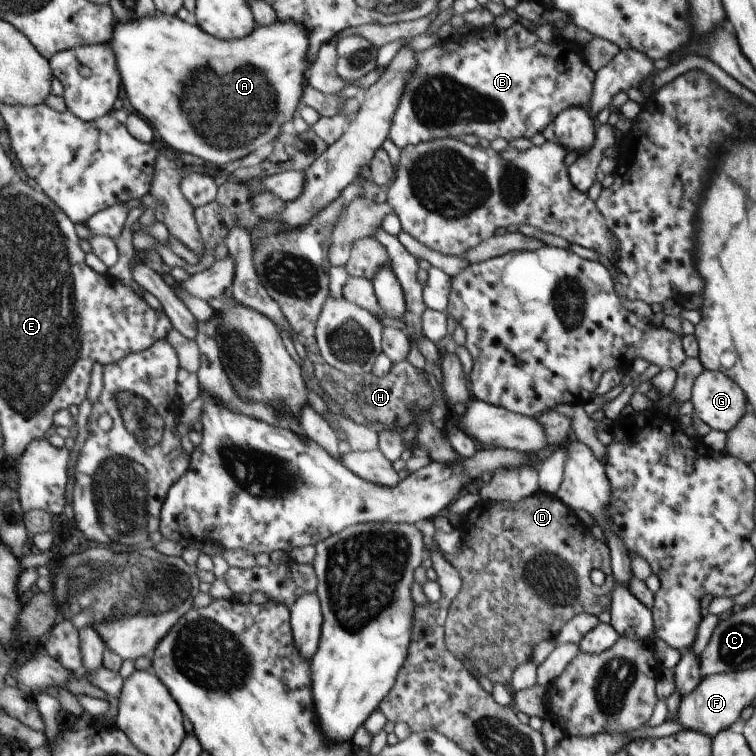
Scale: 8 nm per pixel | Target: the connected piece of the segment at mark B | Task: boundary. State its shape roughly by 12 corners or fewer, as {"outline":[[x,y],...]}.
{"outline":[[494,28],[422,52],[388,134],[508,142],[590,104],[576,44]]}

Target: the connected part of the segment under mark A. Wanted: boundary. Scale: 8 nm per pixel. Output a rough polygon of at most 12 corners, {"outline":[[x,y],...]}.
{"outline":[[117,21],[130,106],[200,163],[289,126],[310,40]]}

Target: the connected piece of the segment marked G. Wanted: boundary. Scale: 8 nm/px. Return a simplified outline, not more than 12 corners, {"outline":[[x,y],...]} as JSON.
{"outline":[[726,374],[694,381],[694,414],[730,432],[747,411],[747,398]]}

